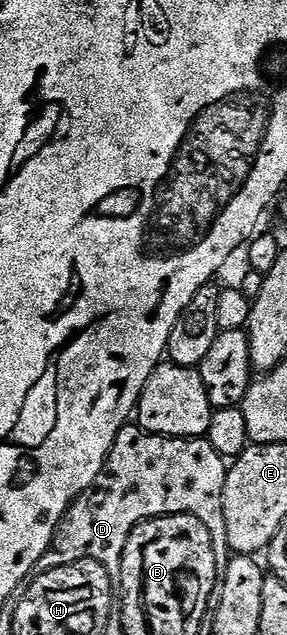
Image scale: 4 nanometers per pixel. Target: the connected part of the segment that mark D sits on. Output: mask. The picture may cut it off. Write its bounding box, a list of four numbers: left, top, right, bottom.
[34,423,229,575]

